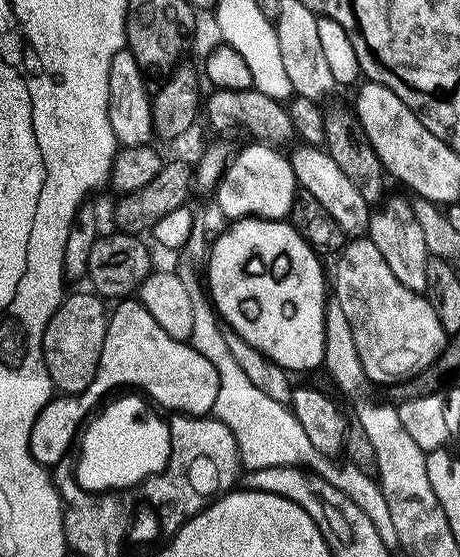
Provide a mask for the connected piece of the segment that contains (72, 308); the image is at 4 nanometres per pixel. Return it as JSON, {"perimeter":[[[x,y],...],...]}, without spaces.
{"perimeter":[[[93,292],[67,296],[44,335],[44,359],[55,390],[67,397],[81,396],[92,386],[104,354],[111,314],[107,302]]]}

